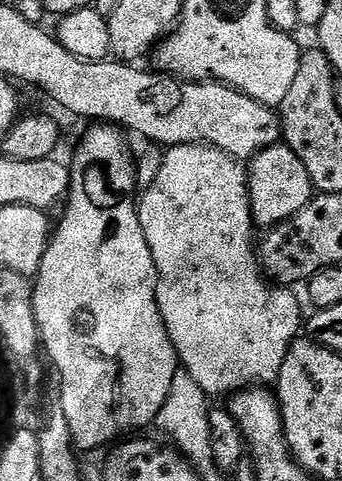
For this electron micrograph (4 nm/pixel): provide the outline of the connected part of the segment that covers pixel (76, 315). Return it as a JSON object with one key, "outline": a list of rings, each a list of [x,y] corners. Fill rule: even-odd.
{"outline":[[[96,123],[91,127],[70,160],[72,184],[63,206],[64,218],[51,234],[32,290],[42,349],[60,376],[58,408],[70,423],[73,446],[80,451],[111,446],[135,434],[132,433],[135,429],[152,425],[178,372],[176,348],[158,311],[154,255],[142,231],[137,198],[132,198],[136,189],[132,149],[124,138],[123,128],[112,123]]]}

